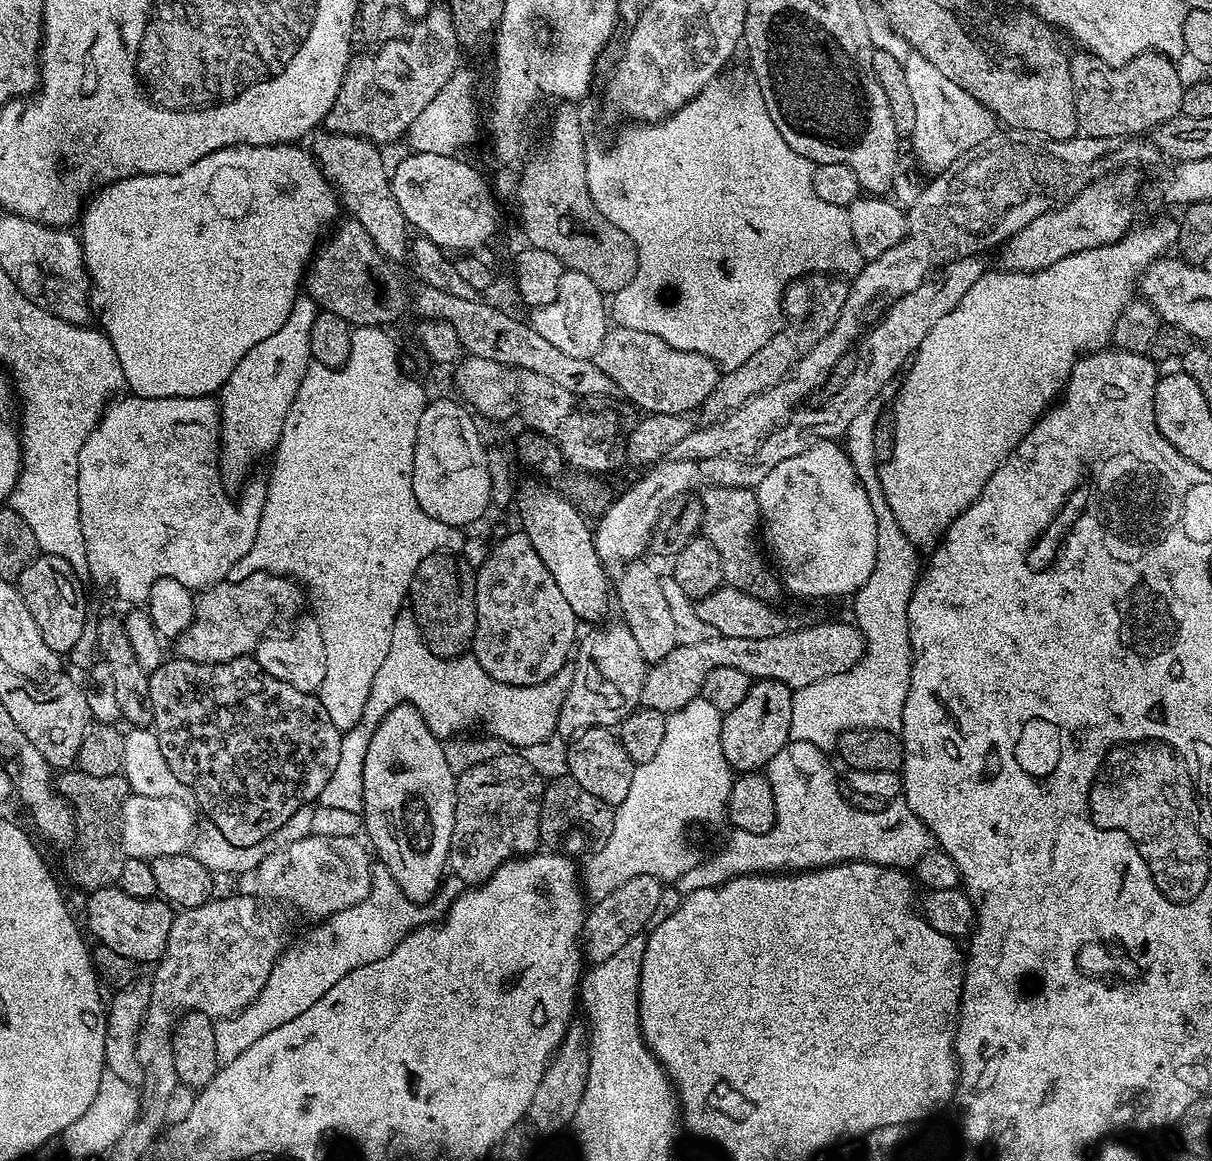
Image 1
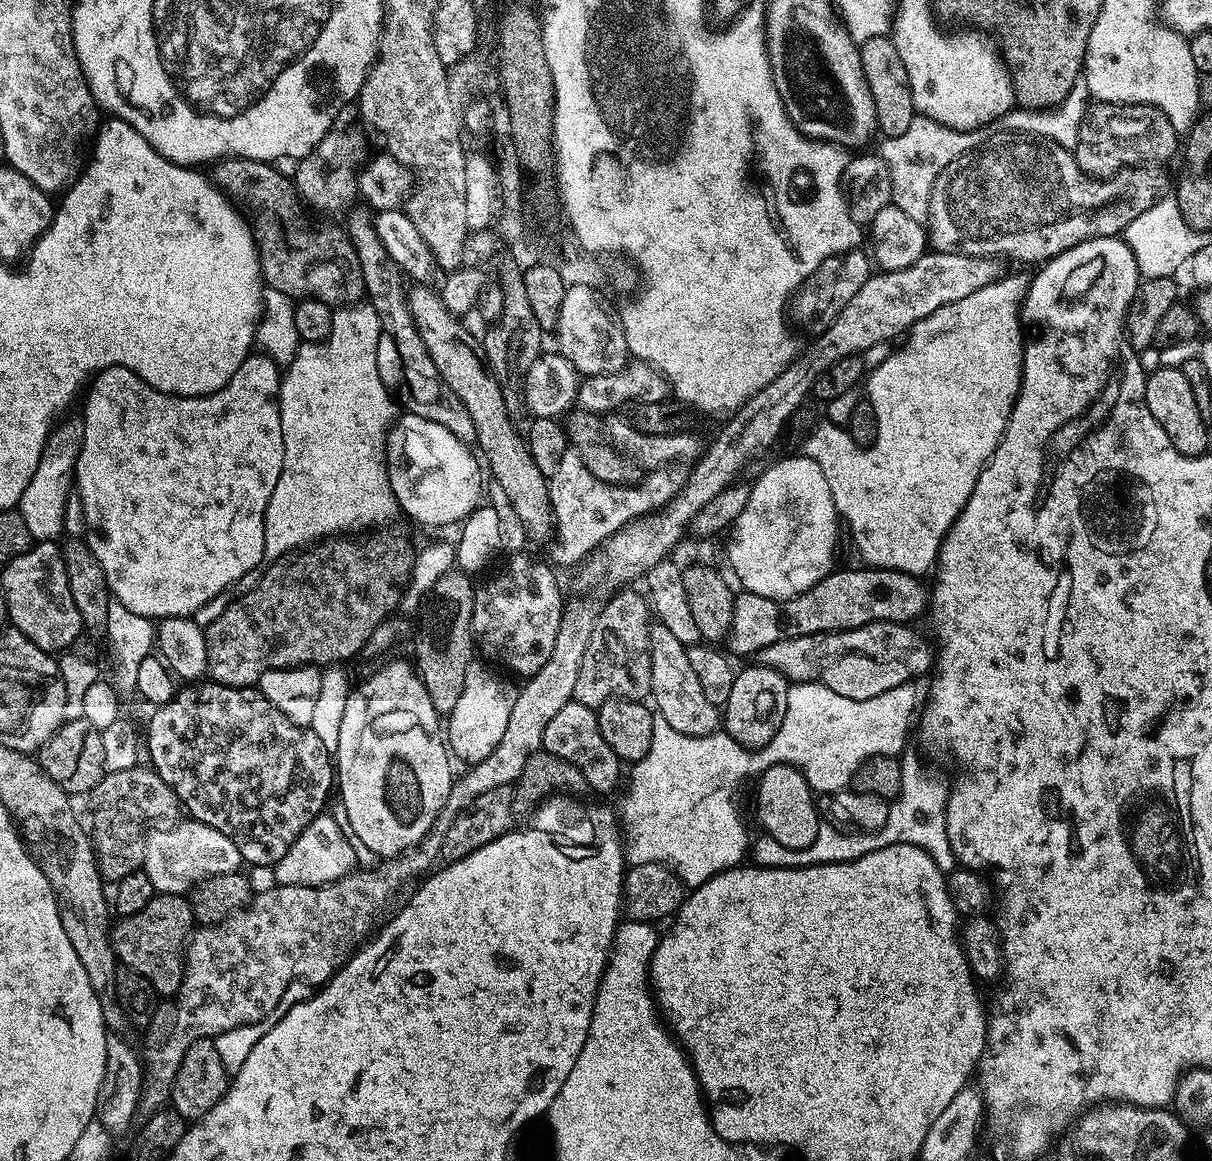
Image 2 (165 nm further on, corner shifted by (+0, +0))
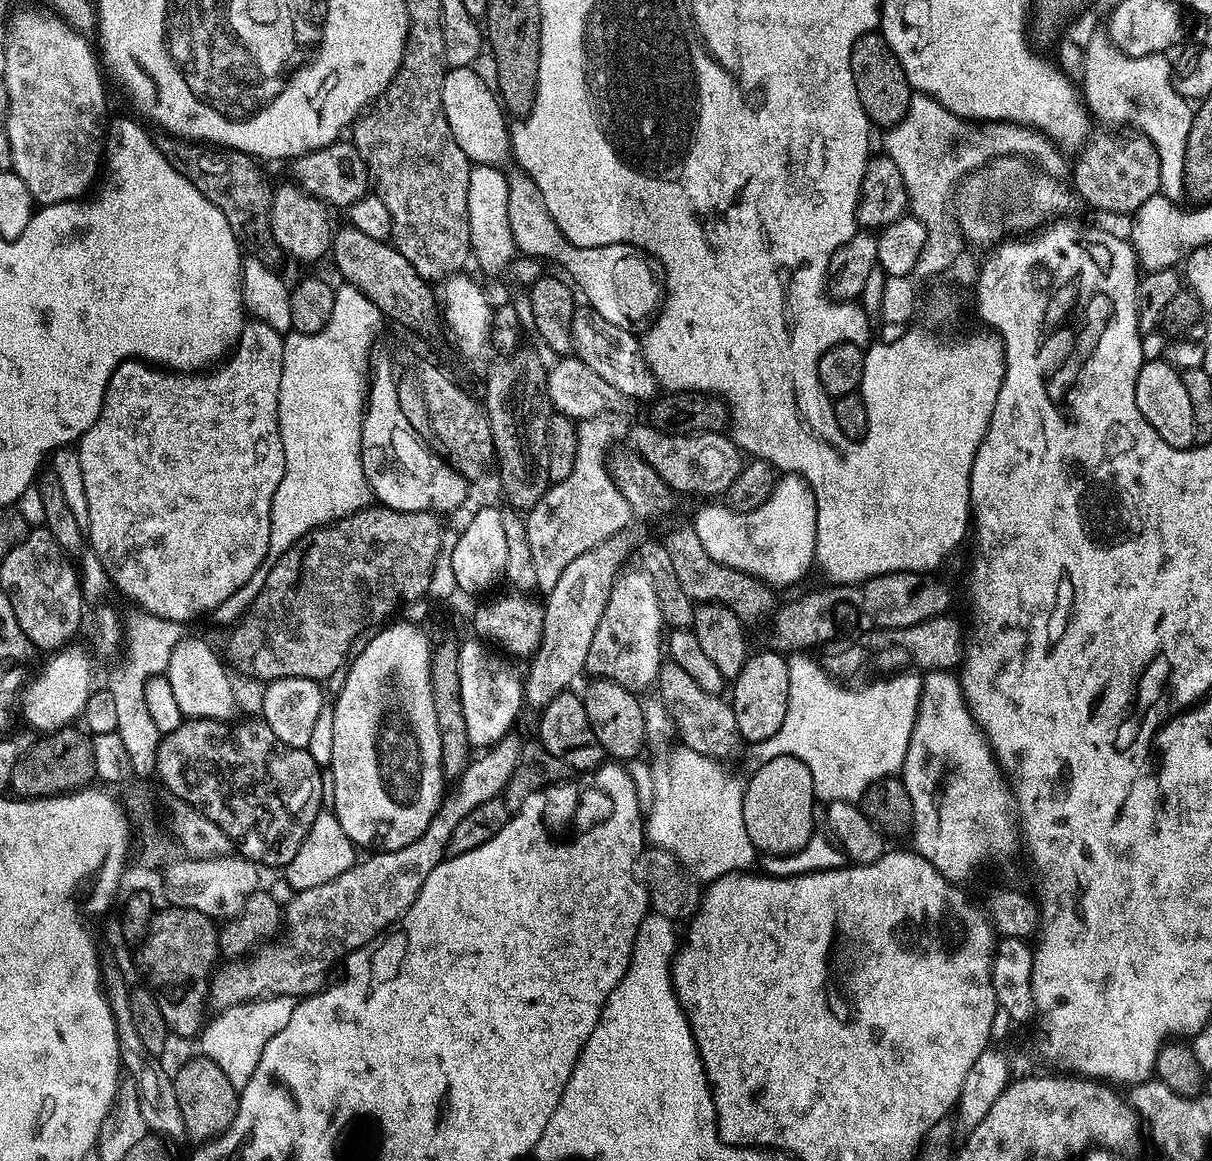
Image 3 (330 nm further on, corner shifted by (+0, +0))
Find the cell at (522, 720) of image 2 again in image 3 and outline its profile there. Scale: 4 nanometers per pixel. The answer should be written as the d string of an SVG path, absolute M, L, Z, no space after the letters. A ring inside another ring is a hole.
M501 742L499 744L493 744L491 748L481 751L479 755L473 759L472 763L468 765L467 770L460 775L459 780L455 783L454 788L456 790L441 803L440 807L436 809L436 815L433 816L430 826L425 832L420 835L420 839L416 840L412 844L408 844L405 848L399 848L393 852L381 852L377 851L369 860L361 859L350 870L346 870L346 874L338 874L338 878L334 878L334 882L325 882L322 886L314 886L314 890L302 890L295 893L291 898L292 901L286 904L286 907L282 912L282 937L284 941L281 942L277 948L268 948L272 946L263 947L252 959L252 964L249 962L228 962L219 969L219 972L213 979L210 989L210 996L213 1001L217 1000L217 1005L227 1006L230 1004L243 1004L246 1000L254 1000L263 997L265 994L268 996L286 996L289 998L303 998L305 996L311 996L313 992L319 992L322 985L325 983L324 975L331 970L332 967L339 965L348 955L352 952L357 952L359 948L364 948L370 943L371 940L377 939L381 934L389 931L401 918L406 914L406 910L410 910L410 906L414 902L414 898L418 898L418 894L422 890L422 886L426 882L426 878L430 878L430 870L434 870L434 866L438 866L444 859L446 859L446 849L450 842L450 834L454 834L454 826L458 826L458 822L462 822L462 818L466 818L466 814L470 814L470 810L474 810L474 806L482 806L482 802L490 802L497 799L507 789L510 782L510 778L514 774L516 769L516 763L520 757L520 744L514 742L514 744L508 744L509 742Z

